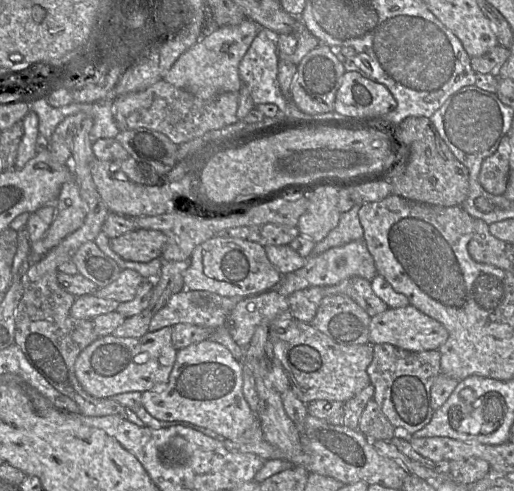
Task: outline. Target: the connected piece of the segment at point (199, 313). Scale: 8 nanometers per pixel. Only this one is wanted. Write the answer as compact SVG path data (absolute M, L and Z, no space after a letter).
M182 290L170 296L166 304L152 317L148 331L157 331L164 327L172 327L186 323L207 328L211 331L210 339L225 346L235 359L242 362L245 358L244 347L239 346L230 335L228 315L234 306L244 299L241 296L225 297L216 293L201 290Z

